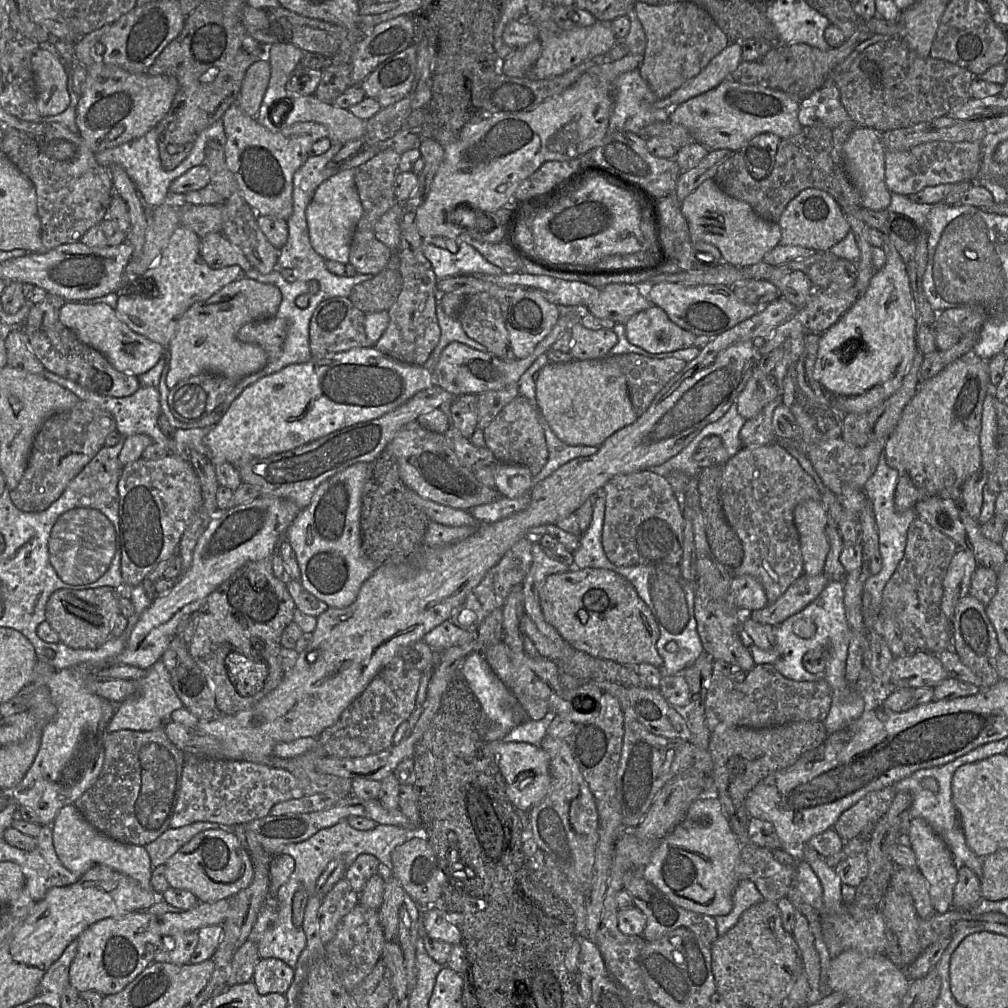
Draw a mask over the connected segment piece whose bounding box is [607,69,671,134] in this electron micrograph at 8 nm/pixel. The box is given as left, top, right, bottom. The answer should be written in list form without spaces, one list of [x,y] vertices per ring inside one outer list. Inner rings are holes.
[[[639,69],[621,74],[615,82],[614,105],[607,133],[626,131],[639,134],[654,122],[668,121],[671,110],[654,108],[653,103],[657,100],[648,83],[641,77]]]

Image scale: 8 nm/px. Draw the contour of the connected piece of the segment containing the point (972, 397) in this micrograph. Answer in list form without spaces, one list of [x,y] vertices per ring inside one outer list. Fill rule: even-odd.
[[[973,353],[951,362],[935,376],[918,381],[914,396],[902,411],[883,448],[888,466],[898,472],[894,495],[896,511],[914,508],[919,501],[937,496],[949,488],[961,488],[971,475],[982,469],[979,443],[981,416],[984,398],[991,390],[988,360]]]

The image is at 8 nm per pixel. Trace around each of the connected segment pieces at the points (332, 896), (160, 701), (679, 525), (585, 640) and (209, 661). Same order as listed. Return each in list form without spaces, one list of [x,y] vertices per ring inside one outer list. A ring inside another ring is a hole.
[[[343,878],[324,897],[318,910],[319,935],[326,945],[335,936],[339,922],[357,904],[359,894]]]
[[[161,660],[147,669],[147,674],[143,678],[136,680],[136,688],[135,694],[121,703],[114,703],[117,705],[108,725],[109,731],[115,732],[124,729],[151,731],[164,728],[171,721],[172,712],[184,707],[171,684],[170,674]]]
[[[647,470],[617,475],[604,485],[602,491],[605,494],[602,545],[612,564],[620,567],[662,563],[680,565],[683,554],[684,517],[667,478]]]
[[[585,568],[549,575],[540,586],[539,599],[545,620],[574,649],[593,657],[623,665],[652,664],[661,668],[663,659],[657,651],[660,636],[657,622],[634,586],[626,578],[606,569]]]
[[[270,558],[244,564],[207,597],[198,610],[198,622],[188,650],[211,685],[216,706],[222,714],[233,715],[252,708],[281,683],[285,672],[278,661],[279,651],[282,648],[280,641],[283,630],[293,620],[295,609],[294,601],[285,583],[276,578],[273,573]],[[231,651],[238,651],[254,661],[261,661],[261,657],[264,659],[268,668],[268,675],[263,687],[256,694],[252,696],[240,695],[231,681],[226,667],[226,658]]]

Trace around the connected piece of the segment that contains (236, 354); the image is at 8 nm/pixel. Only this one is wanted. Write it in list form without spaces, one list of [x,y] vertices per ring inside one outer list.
[[[242,276],[207,300],[191,306],[179,320],[175,334],[166,347],[169,363],[166,384],[169,390],[201,373],[239,381],[263,369],[267,364],[265,351],[256,344],[241,342],[237,332],[245,324],[274,317],[281,301],[278,287]]]

